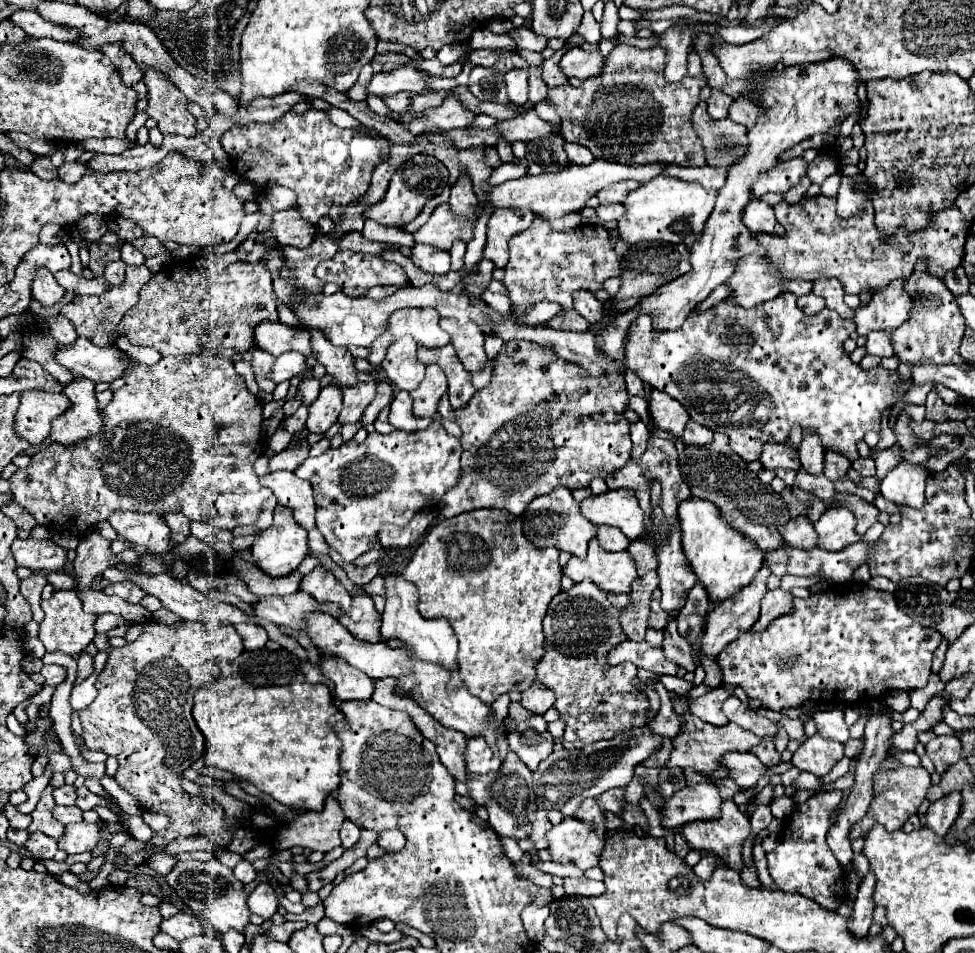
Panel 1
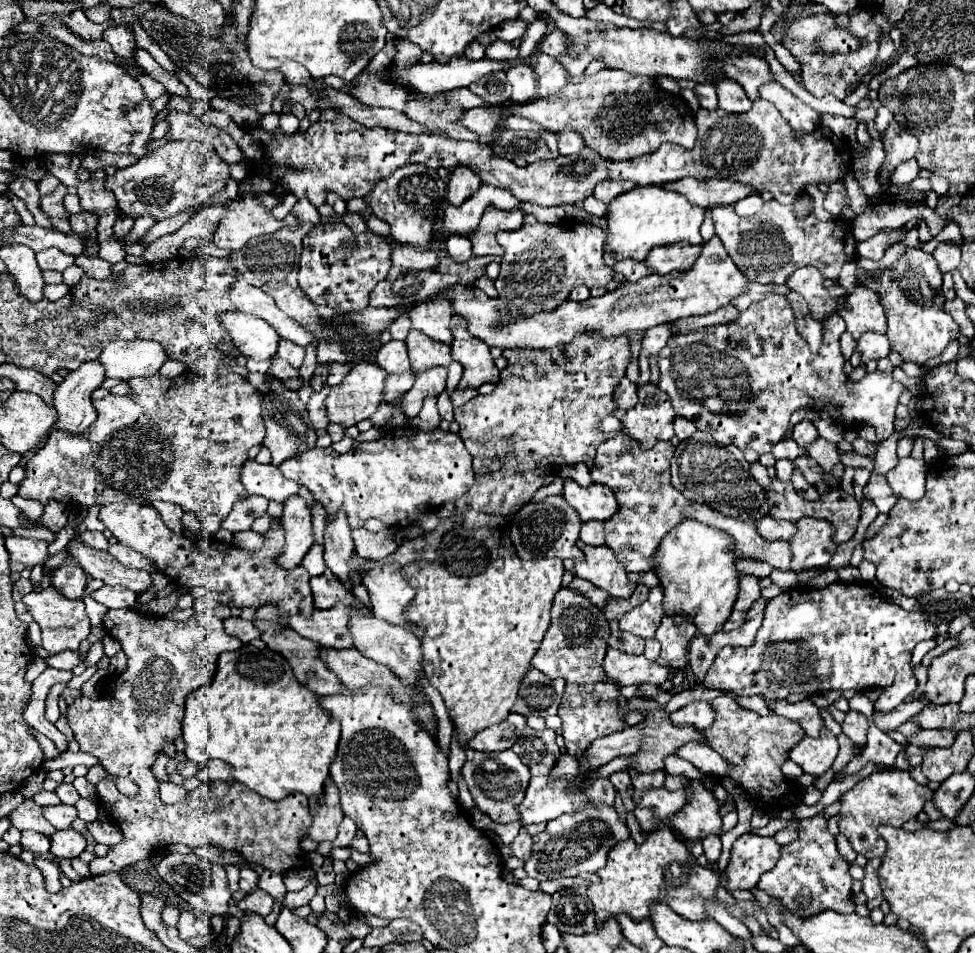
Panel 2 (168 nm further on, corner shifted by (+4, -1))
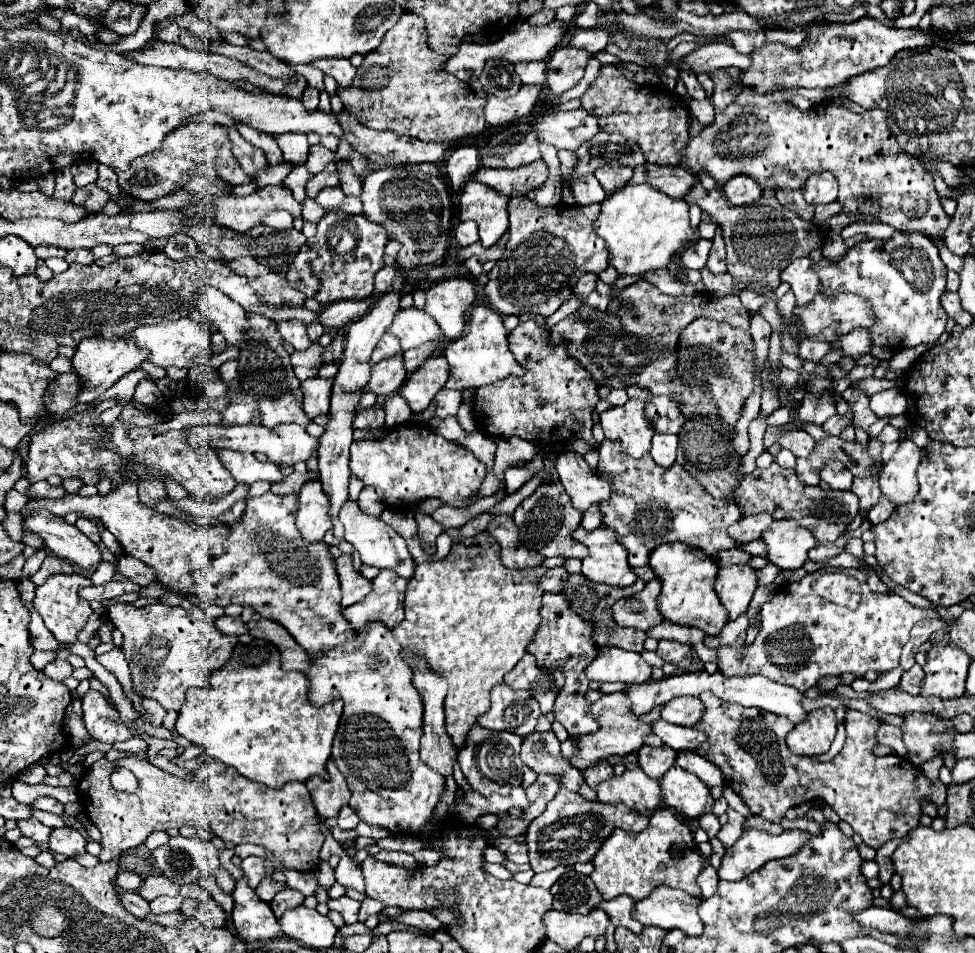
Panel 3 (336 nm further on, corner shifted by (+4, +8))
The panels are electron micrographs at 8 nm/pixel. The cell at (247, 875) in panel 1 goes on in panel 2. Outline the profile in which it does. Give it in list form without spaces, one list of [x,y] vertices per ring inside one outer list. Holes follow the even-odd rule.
[[[241,867],[241,879],[239,879],[239,889],[241,891],[251,891],[257,885],[257,873],[251,867]]]

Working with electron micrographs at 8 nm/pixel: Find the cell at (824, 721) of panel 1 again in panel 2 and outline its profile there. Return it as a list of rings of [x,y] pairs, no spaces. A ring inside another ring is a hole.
[[[767,701],[769,709],[781,717],[793,719],[797,723],[801,723],[801,727],[805,729],[805,733],[809,737],[817,737],[823,729],[823,717],[819,715],[819,709],[809,701],[799,701],[799,703],[787,703],[787,701]]]

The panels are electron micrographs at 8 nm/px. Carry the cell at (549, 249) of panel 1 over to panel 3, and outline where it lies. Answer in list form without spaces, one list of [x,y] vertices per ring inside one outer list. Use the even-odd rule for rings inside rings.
[[[515,196],[509,200],[509,242],[507,242],[507,248],[503,252],[503,256],[495,262],[495,268],[489,272],[489,282],[485,286],[485,296],[491,304],[493,310],[505,314],[505,316],[523,316],[527,312],[533,312],[533,314],[541,314],[541,316],[551,316],[565,300],[571,298],[573,294],[573,288],[577,284],[577,278],[585,272],[603,272],[607,266],[609,266],[609,254],[605,250],[605,242],[593,232],[593,222],[595,218],[599,216],[599,204],[593,204],[593,206],[567,206],[567,204],[557,204],[557,206],[551,206],[551,208],[541,208],[537,204],[533,204],[529,198],[525,196]]]

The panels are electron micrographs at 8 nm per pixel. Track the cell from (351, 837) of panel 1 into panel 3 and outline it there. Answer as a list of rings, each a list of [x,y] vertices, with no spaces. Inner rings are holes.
[[[349,806],[341,808],[341,812],[339,812],[339,816],[337,816],[337,826],[339,826],[341,830],[353,830],[357,824],[359,824],[357,814],[355,814]]]

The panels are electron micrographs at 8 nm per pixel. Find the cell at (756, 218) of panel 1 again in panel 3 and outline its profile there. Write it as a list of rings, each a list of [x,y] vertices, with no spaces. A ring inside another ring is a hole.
[[[733,176],[733,180],[723,186],[723,194],[731,206],[745,206],[761,198],[761,188],[757,188],[757,182],[749,176]]]

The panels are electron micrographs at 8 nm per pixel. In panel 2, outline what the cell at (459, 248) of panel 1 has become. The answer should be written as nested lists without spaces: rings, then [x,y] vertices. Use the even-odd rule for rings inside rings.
[[[453,235],[447,239],[447,253],[453,261],[457,263],[463,263],[467,259],[473,257],[471,253],[471,241],[467,237],[461,237],[461,235]]]

